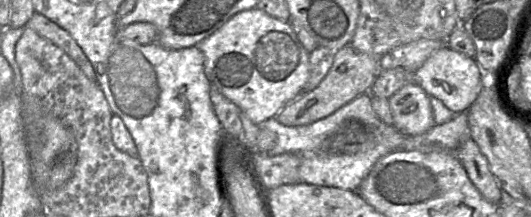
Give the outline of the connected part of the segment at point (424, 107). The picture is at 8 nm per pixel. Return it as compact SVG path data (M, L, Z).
M415 82L396 91L388 104L394 127L405 136L421 135L435 125L430 97Z

